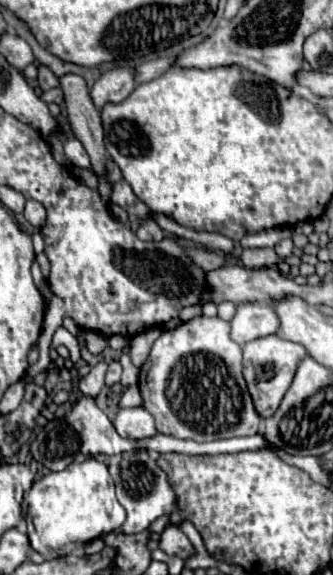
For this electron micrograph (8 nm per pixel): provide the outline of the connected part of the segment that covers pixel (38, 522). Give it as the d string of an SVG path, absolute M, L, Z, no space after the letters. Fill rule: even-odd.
M96 459L44 475L28 495L28 539L32 549L44 557L66 557L74 551L74 545L86 545L110 531L118 531L124 521L126 511L116 499L114 479L108 467Z

